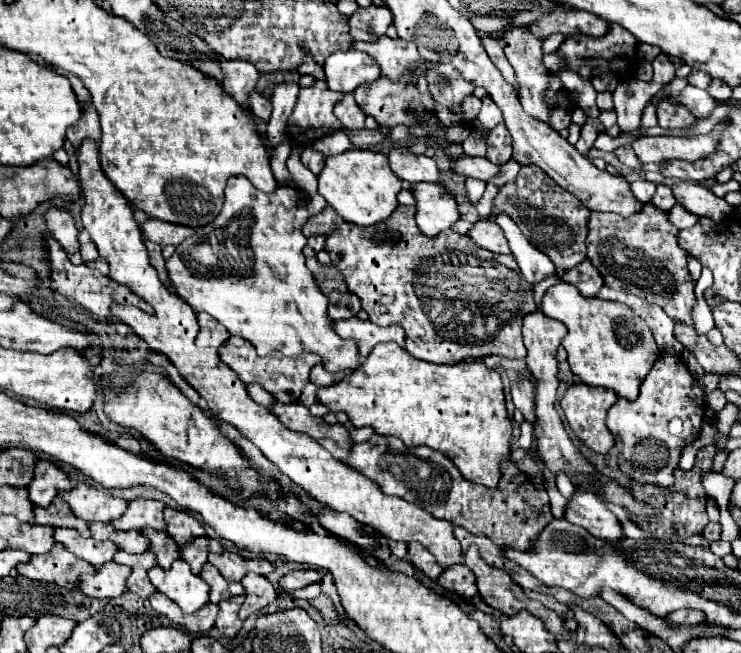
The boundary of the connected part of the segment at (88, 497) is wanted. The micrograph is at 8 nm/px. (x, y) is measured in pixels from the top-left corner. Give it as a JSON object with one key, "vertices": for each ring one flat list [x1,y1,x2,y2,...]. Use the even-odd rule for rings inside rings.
{"vertices":[[79,483,69,493,61,493,61,497,71,505,71,511,91,523,91,521,103,521,111,523,123,515,127,509,127,501,109,495,103,489,91,487,87,483]]}

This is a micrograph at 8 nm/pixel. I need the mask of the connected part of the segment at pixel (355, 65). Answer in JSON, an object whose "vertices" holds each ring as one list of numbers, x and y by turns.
{"vertices":[[353,49,329,55,323,63,323,69,329,89,339,93,355,91,355,87,375,81,381,73,373,57]]}

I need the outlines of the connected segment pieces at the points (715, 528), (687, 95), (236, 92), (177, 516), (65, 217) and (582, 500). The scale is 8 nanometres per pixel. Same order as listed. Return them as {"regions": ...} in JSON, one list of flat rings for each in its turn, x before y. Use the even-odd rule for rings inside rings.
{"regions":[[[709,521,709,525,707,525,707,527,705,527,705,531,703,531,703,539,705,539,707,543,721,541,721,523]],[[687,85,683,91,667,93,665,99,671,99,673,103,683,103,683,107,687,107,697,119,709,117,715,107,715,101,711,99,711,95,703,89,693,87,693,85]],[[217,55,219,63,223,63,223,89,237,101,247,105,249,91,255,89,259,81,259,73,251,63,239,59,223,59]],[[165,507,165,521,167,521,167,533,171,539,175,539,175,543,179,547,185,547,187,543,191,543,191,539,203,537,205,529,203,525,189,513,185,511,177,511,171,507]],[[51,207,49,213,45,215,47,225,51,235,61,243,61,247,67,253,79,251,79,241,77,241,77,227,73,223,73,217,67,211,61,211,57,207]],[[575,491,573,501,567,505,567,521,581,525,605,543,621,543,625,539,619,519,591,491]]]}

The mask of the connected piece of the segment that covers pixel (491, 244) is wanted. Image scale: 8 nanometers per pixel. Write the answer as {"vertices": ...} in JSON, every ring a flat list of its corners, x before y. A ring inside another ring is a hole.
{"vertices":[[477,221,469,231,469,237,483,249,493,253,511,253,501,227,495,221]]}

